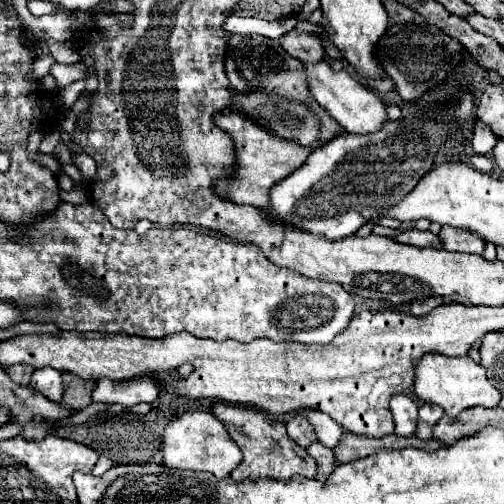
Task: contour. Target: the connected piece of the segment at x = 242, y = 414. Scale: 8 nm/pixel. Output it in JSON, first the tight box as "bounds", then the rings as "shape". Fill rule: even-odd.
{"bounds":[212,403,316,483],"shape":[[[218,403],[212,407],[212,413],[224,421],[228,433],[232,439],[238,443],[238,447],[244,453],[244,461],[240,463],[238,469],[232,471],[232,479],[236,483],[240,481],[258,481],[258,479],[278,479],[286,481],[292,475],[304,475],[308,479],[316,477],[316,461],[308,455],[306,449],[290,441],[284,423],[274,419],[268,413],[262,413],[252,407],[240,407],[240,405],[230,405],[230,403]],[[274,445],[280,445],[280,451],[274,451]]]}

